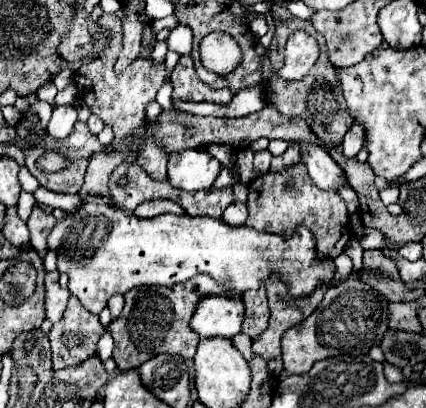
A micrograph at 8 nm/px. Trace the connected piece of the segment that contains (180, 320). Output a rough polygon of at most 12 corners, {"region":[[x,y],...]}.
{"region":[[210,276],[124,294],[108,324],[114,362],[132,370],[158,354],[194,358],[190,328]]}

